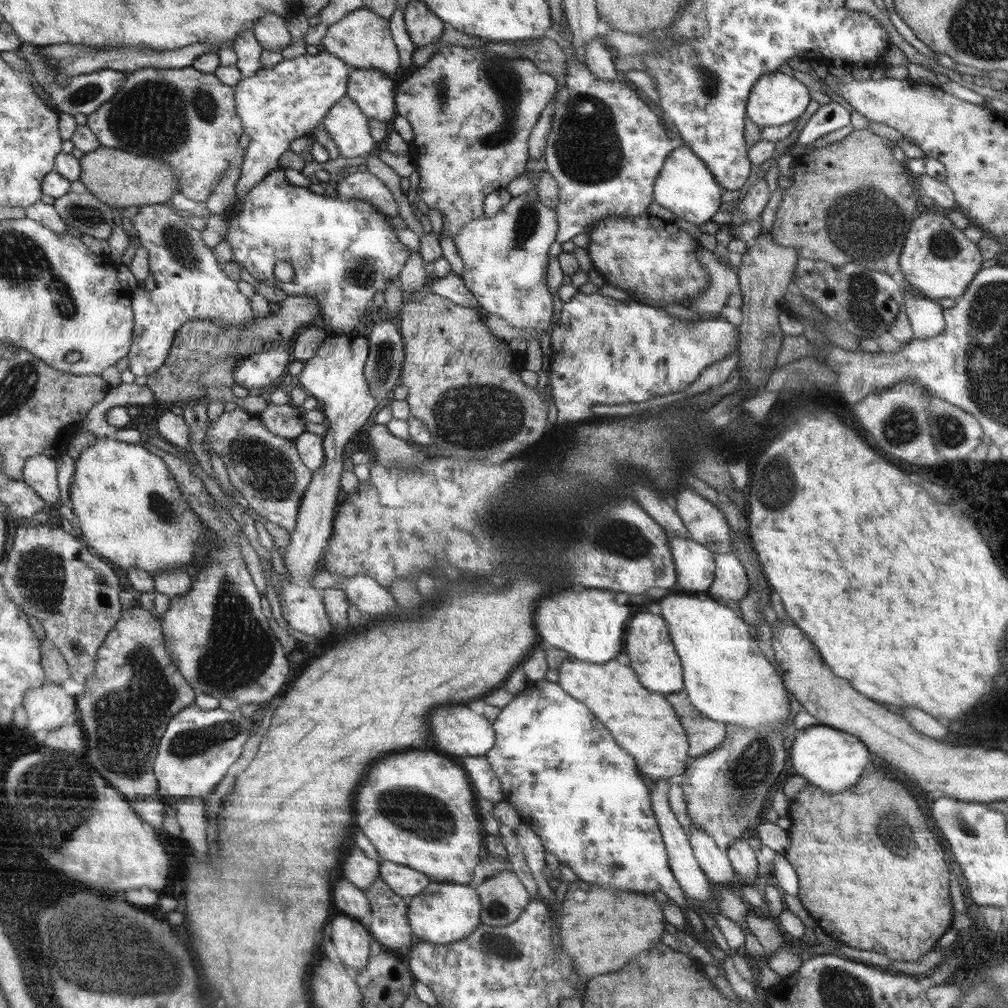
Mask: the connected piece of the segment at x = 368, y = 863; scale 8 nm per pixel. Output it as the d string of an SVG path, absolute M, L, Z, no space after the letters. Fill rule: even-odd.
M358 846L348 848L348 858L340 862L340 868L344 877L358 888L366 889L372 886L372 882L379 876L380 864L377 860L369 858Z

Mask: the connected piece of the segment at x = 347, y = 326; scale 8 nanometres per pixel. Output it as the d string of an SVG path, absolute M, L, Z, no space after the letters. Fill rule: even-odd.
M283 168L270 172L259 184L252 187L252 189L239 200L239 206L235 206L226 217L226 235L224 235L223 240L230 242L234 255L233 260L242 264L248 273L258 282L262 280L275 280L275 286L283 290L287 296L304 296L316 299L316 301L320 303L320 320L322 320L322 322L324 321L324 326L321 326L322 329L326 331L326 334L354 334L360 337L356 327L360 322L360 318L365 316L366 308L372 308L372 298L375 292L384 292L386 287L388 287L387 282L397 279L397 277L402 274L404 263L408 262L408 258L410 258L410 256L408 256L408 248L406 248L404 244L400 244L400 240L398 240L398 236L394 231L394 226L386 219L386 216L377 212L374 206L358 200L343 200L341 195L324 196L324 194L316 194L308 189L308 187L292 185L288 182ZM278 260L286 260L286 262L289 262L292 268L294 268L294 278L291 282L280 282L276 280L274 276L274 266Z

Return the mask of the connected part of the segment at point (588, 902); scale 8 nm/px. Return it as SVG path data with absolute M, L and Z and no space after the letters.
M579 879L571 882L561 904L559 936L562 949L574 957L574 971L584 984L593 976L623 969L628 960L660 942L667 922L662 907L649 894L602 888Z

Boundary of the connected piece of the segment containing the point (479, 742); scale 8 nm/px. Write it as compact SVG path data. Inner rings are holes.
M448 706L432 720L434 744L456 756L484 757L495 746L493 721L466 706Z

